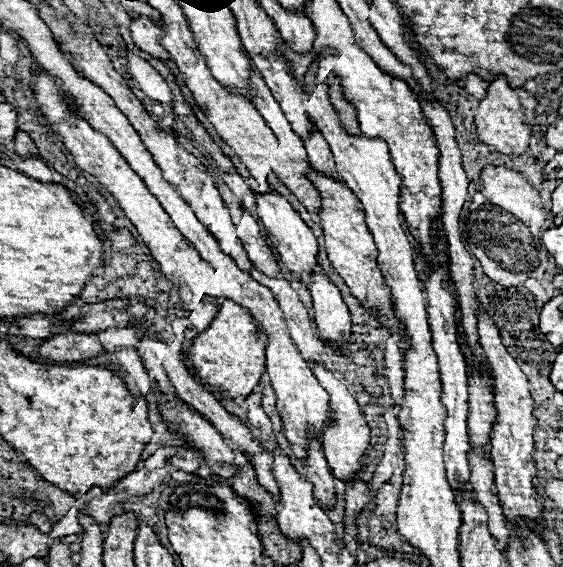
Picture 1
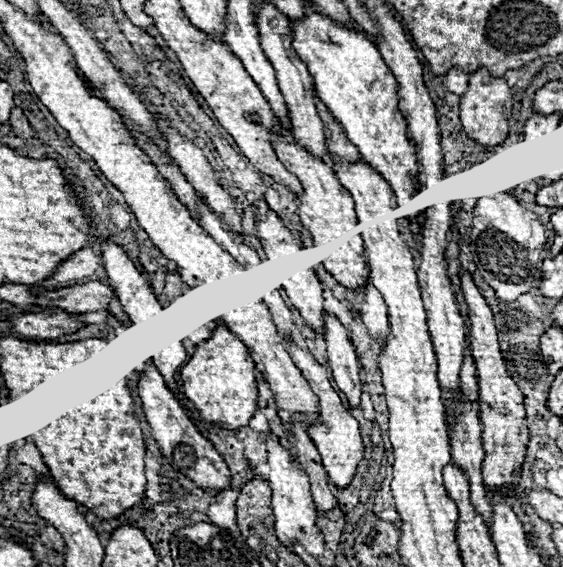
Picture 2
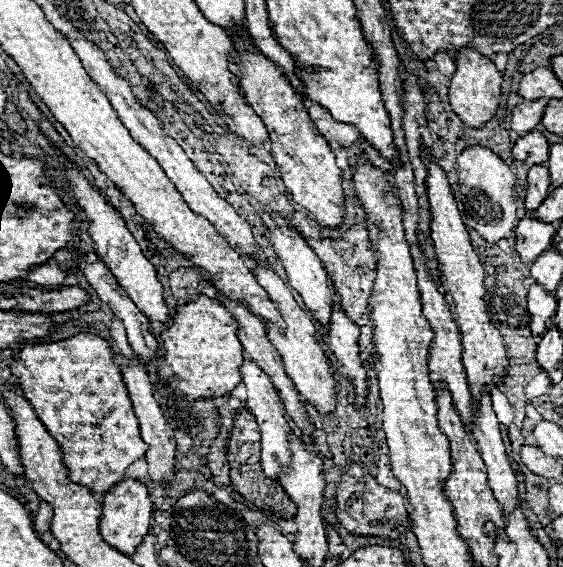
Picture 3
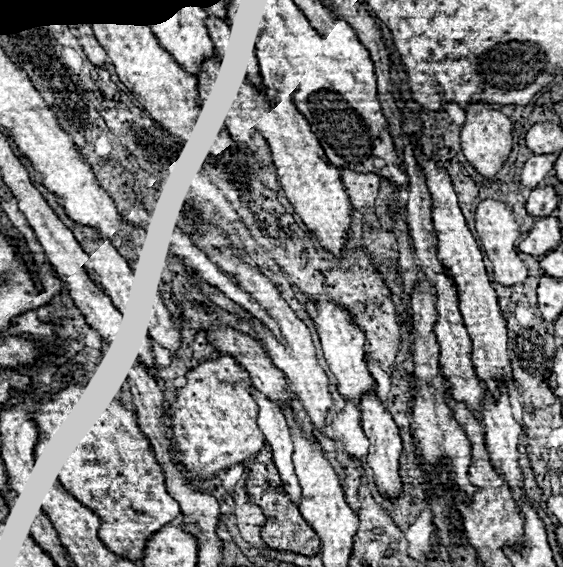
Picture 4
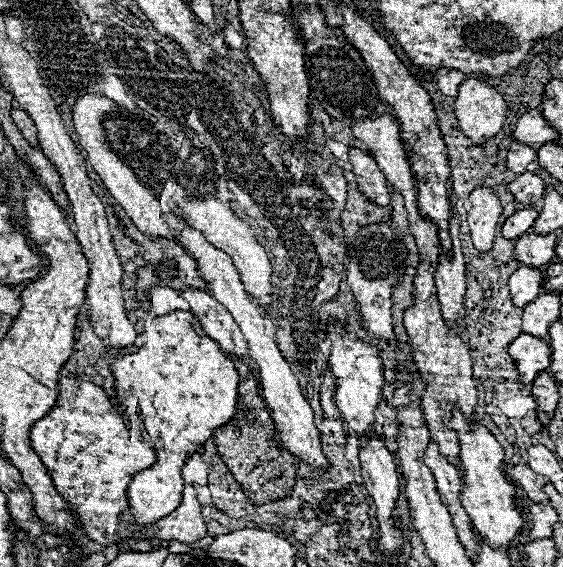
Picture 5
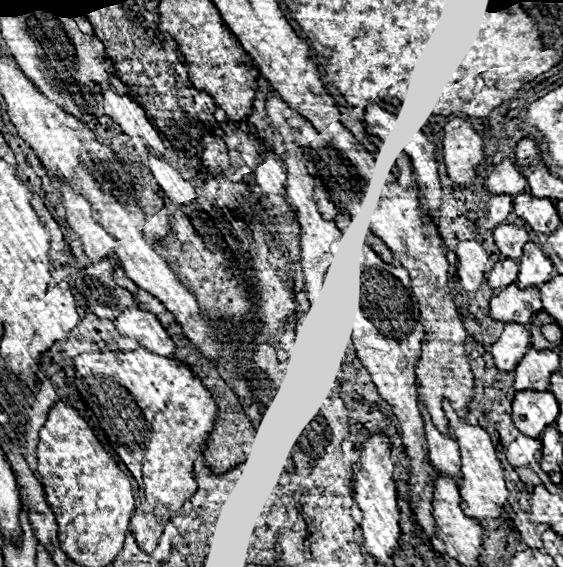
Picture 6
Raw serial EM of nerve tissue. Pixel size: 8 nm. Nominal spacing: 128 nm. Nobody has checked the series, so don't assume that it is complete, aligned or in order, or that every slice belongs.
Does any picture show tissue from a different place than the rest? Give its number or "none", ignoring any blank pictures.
none

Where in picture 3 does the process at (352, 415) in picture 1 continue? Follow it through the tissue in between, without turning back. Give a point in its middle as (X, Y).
(305, 362)

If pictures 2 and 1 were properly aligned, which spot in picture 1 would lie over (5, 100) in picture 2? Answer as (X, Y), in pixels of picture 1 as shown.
(5, 120)

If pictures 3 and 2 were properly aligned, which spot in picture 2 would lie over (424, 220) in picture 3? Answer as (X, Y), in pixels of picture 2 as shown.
(437, 261)

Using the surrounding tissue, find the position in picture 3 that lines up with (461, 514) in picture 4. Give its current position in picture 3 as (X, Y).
(435, 464)

